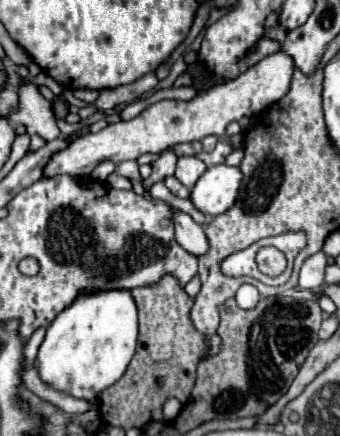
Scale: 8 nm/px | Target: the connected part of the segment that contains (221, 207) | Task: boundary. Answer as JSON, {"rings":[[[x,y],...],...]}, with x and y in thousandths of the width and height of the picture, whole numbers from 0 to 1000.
{"rings":[[[635,376],[612,385],[565,431],[559,459],[606,495],[641,495],[676,482],[700,454],[712,394],[700,381]]]}

